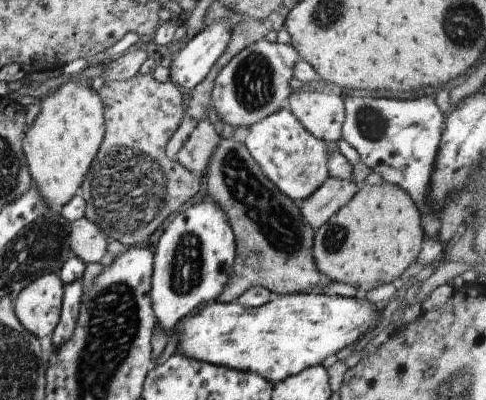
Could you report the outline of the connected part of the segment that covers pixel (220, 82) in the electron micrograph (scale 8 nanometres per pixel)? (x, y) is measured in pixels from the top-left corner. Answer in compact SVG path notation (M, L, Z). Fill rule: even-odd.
M266 38L239 51L215 78L210 99L213 119L221 119L225 125L249 128L277 113L282 101L292 94L290 81L294 78L293 67L297 61L299 53L293 45L269 42Z

